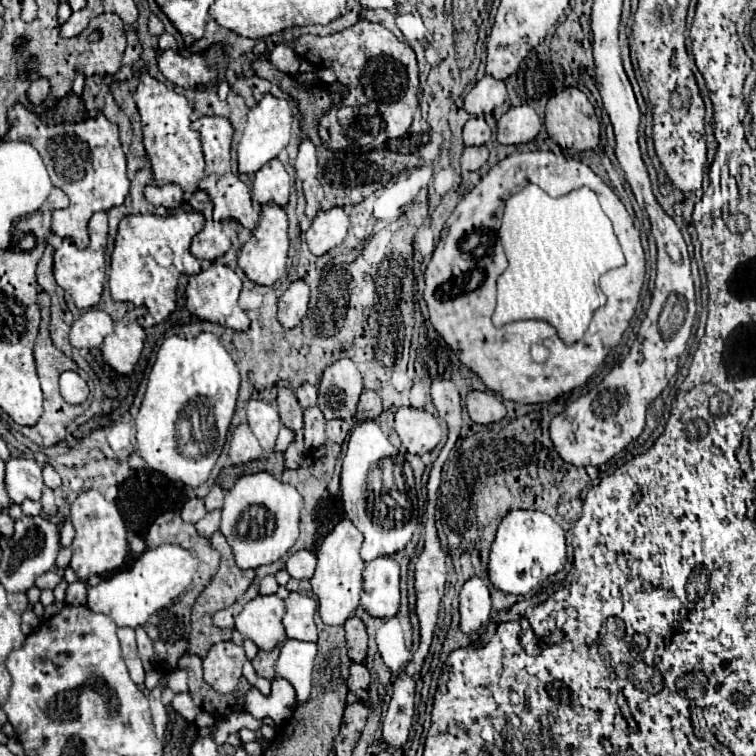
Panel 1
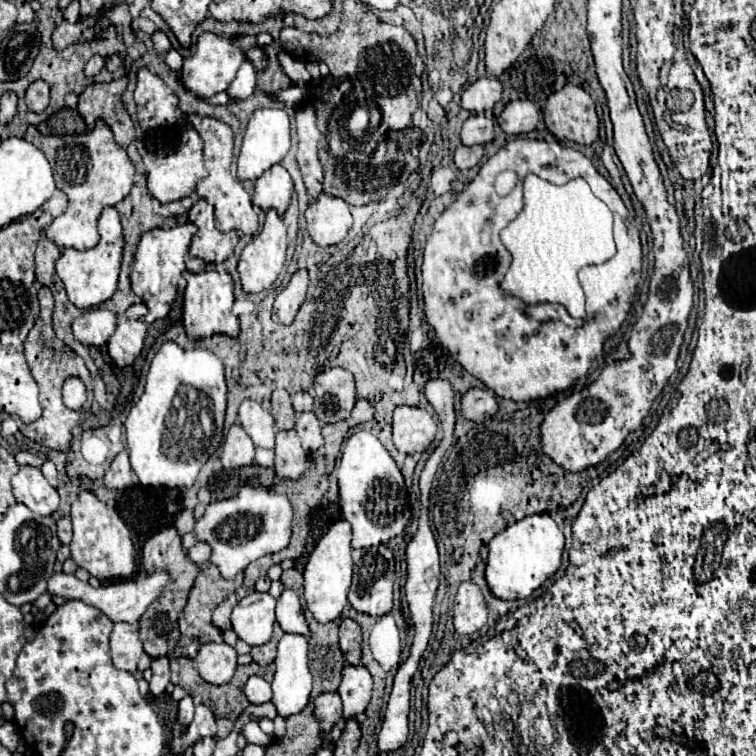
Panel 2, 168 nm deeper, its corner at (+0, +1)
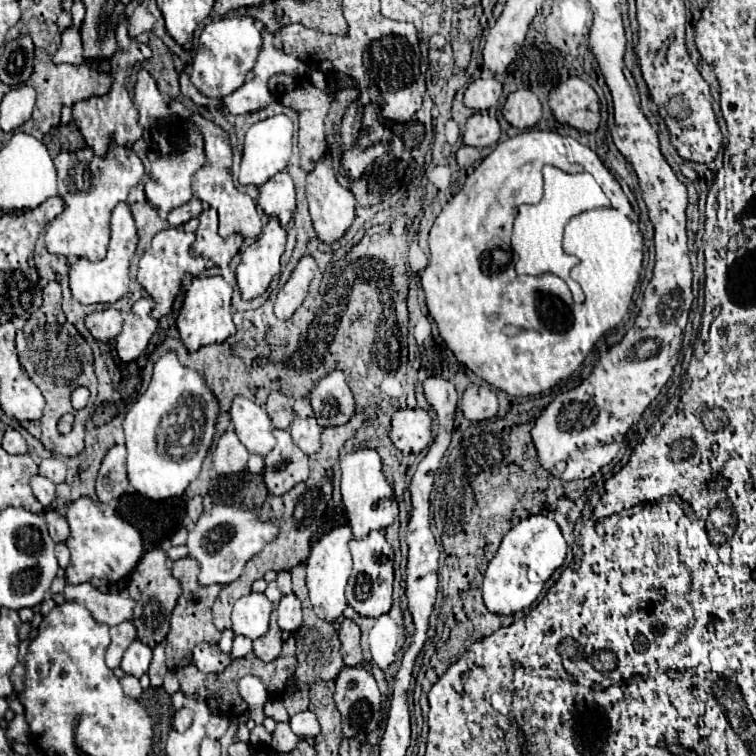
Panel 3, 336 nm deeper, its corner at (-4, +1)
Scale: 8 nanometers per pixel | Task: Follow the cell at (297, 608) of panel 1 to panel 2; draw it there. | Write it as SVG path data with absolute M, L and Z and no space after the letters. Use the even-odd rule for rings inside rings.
M284 589L276 605L276 621L284 633L300 633L304 637L310 635L308 623L304 619L304 611L300 607L298 595L294 589Z

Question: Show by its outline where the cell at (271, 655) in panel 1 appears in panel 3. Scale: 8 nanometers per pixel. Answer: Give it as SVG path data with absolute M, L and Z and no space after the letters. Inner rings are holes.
M272 609L268 633L254 641L254 655L260 657L262 661L274 661L278 657L280 649L282 649L282 631L276 623L276 611Z

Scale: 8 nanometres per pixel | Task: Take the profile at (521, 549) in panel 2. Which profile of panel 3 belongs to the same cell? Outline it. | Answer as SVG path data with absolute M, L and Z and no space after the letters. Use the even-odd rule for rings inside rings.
M532 515L528 519L522 519L502 539L498 553L484 573L482 597L486 609L496 615L514 615L530 607L540 595L548 577L564 563L564 557L566 541L556 521L548 519L546 515Z

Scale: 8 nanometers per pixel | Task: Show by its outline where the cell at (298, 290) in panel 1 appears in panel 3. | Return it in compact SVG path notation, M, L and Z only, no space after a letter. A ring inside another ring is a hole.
M306 255L298 261L298 265L294 267L290 279L286 281L286 285L278 291L276 295L276 303L274 303L274 313L282 319L290 319L292 313L302 305L304 297L308 295L308 285L316 273L318 265L314 261L314 257Z

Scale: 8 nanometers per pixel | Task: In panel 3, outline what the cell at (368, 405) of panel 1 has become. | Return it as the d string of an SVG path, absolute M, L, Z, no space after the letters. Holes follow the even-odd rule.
M356 413L356 415L354 415L346 425L342 425L342 427L326 427L326 429L322 431L322 437L320 437L322 449L310 457L310 477L308 477L304 483L298 485L300 489L292 489L292 491L286 493L282 499L280 499L280 497L268 497L268 499L264 501L264 505L262 505L260 511L258 511L258 517L260 517L260 521L274 521L274 523L278 525L280 533L278 533L278 537L276 537L274 541L270 541L260 553L256 553L256 555L244 565L242 575L240 575L234 583L226 585L226 587L220 591L220 595L218 595L216 603L214 603L214 609L212 609L214 625L216 625L220 631L232 627L232 623L230 623L230 613L232 613L234 603L236 603L242 595L248 595L252 583L254 583L256 579L262 579L268 569L274 569L274 571L290 571L292 567L306 563L306 559L308 559L308 555L310 555L310 539L312 539L314 533L318 531L318 527L320 527L320 523L322 523L322 515L324 515L324 511L326 511L326 505L328 505L328 501L332 499L332 465L334 465L336 459L338 459L340 447L344 447L346 439L352 439L352 437L354 437L356 429L358 429L362 423L364 423L364 417L362 417L360 413Z

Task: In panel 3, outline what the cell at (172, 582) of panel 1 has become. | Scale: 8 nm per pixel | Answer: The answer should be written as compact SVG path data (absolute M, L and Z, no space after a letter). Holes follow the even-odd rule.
M90 583L66 585L64 597L66 597L66 601L82 603L98 623L104 623L108 627L116 627L122 621L128 621L132 617L132 609L134 609L134 601L130 601L130 595L100 593Z

